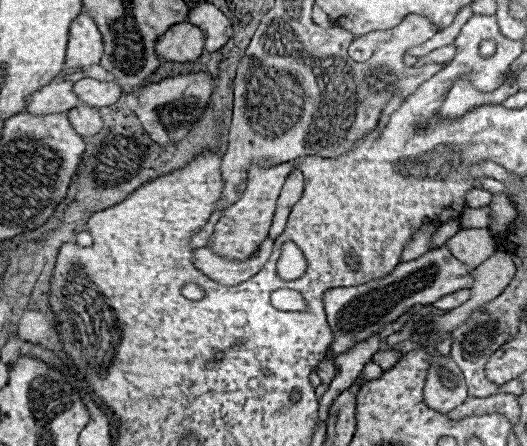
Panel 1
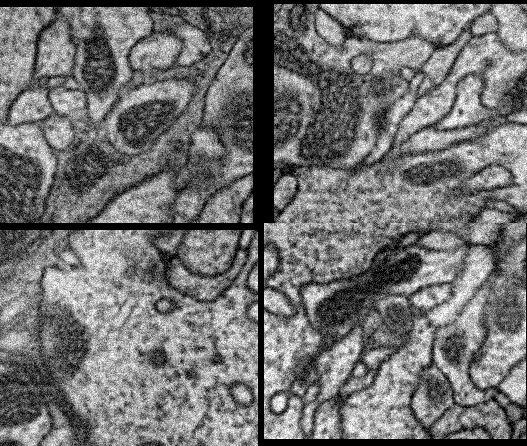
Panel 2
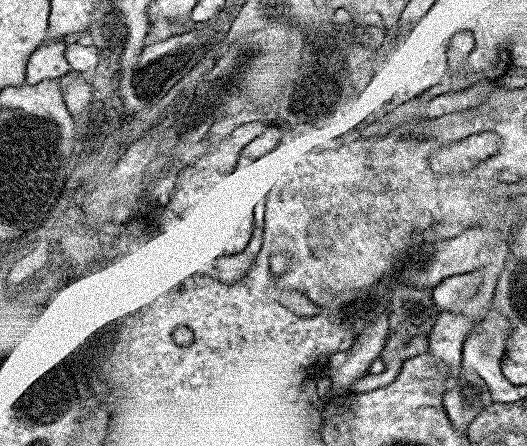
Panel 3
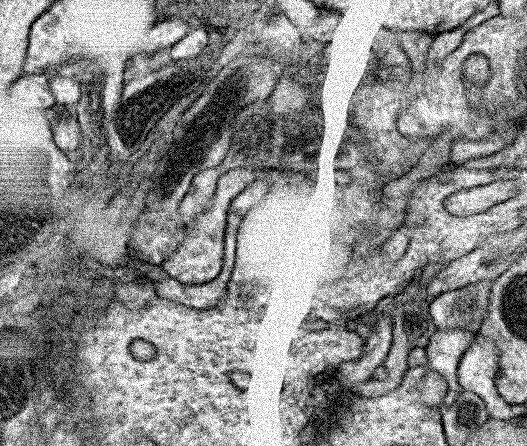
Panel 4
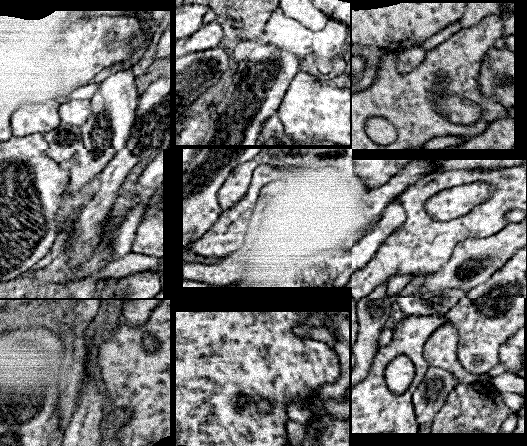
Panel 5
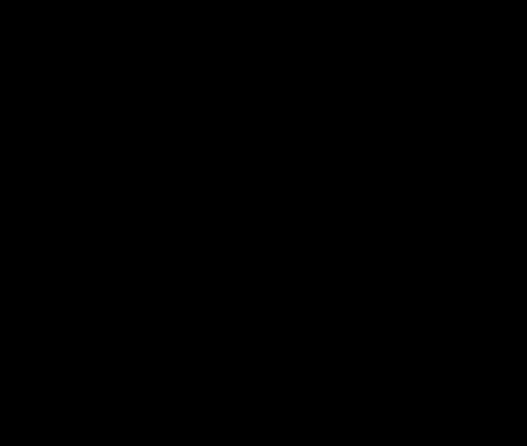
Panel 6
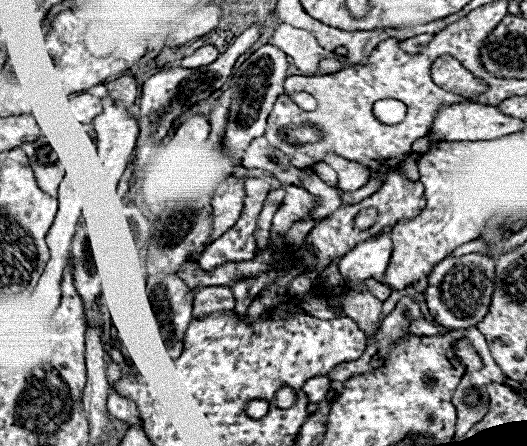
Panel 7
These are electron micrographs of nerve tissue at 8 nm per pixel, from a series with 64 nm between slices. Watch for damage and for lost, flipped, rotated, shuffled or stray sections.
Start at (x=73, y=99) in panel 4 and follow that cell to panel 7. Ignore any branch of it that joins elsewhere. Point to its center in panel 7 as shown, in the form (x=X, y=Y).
(x=84, y=109)

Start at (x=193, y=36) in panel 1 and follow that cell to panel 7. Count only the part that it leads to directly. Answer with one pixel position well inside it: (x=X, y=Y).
(x=192, y=27)

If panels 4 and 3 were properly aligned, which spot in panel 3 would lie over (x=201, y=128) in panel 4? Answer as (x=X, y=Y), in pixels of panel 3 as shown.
(x=223, y=85)

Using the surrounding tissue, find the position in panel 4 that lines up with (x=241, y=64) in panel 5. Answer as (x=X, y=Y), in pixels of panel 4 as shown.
(x=225, y=69)

